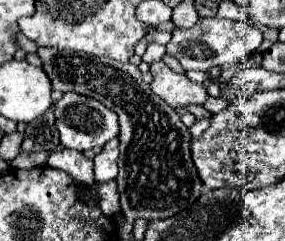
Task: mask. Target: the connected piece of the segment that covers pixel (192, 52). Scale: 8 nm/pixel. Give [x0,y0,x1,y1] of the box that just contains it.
[166,18,262,70]

